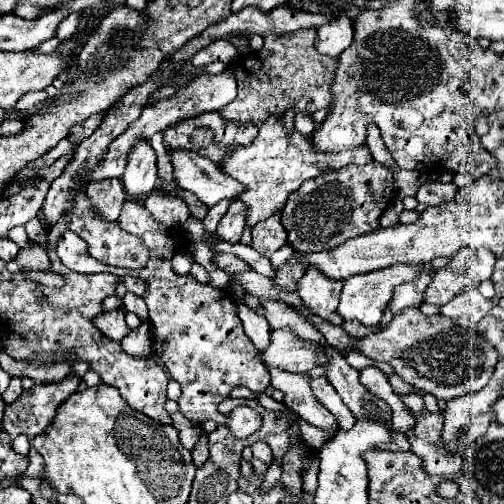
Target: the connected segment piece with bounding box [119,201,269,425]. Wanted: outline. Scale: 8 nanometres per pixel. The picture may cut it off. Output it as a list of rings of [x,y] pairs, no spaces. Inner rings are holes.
[[[125,201],[119,221],[125,231],[143,239],[151,253],[147,267],[133,275],[147,283],[143,301],[147,303],[149,321],[155,331],[155,355],[161,357],[163,365],[183,391],[177,399],[179,413],[197,425],[205,421],[217,421],[221,425],[223,417],[217,411],[217,405],[229,397],[231,389],[241,385],[253,395],[261,395],[269,387],[269,373],[261,363],[259,351],[243,331],[237,305],[225,291],[203,285],[191,275],[177,275],[173,271],[171,259],[177,253],[173,231],[155,221],[143,205]]]

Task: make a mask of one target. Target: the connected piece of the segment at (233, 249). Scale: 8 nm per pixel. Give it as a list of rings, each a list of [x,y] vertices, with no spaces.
[[[221,241],[221,243],[217,243],[217,245],[213,245],[211,247],[211,251],[219,251],[219,253],[235,253],[235,255],[239,255],[241,259],[245,259],[249,265],[251,265],[251,269],[253,271],[257,271],[259,275],[265,275],[265,277],[275,277],[275,269],[273,269],[273,265],[271,265],[271,261],[269,259],[265,259],[265,257],[259,257],[257,255],[257,251],[253,251],[253,247],[247,247],[247,245],[243,245],[243,243],[237,243],[237,245],[229,245],[229,243],[225,243],[225,241]]]

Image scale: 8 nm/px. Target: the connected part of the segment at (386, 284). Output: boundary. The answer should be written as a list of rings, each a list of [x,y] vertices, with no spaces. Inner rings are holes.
[[[421,263],[419,265],[393,265],[393,267],[387,267],[381,271],[371,271],[365,275],[353,275],[353,277],[345,279],[337,313],[341,315],[343,323],[359,321],[361,325],[379,325],[379,321],[383,317],[383,309],[391,301],[393,287],[397,287],[399,283],[415,279],[419,275],[419,271],[425,267],[429,267],[429,265],[421,265]]]

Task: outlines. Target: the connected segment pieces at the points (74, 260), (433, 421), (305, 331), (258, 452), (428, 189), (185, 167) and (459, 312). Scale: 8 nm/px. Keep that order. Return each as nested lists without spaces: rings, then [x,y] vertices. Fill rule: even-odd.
[[[63,233],[57,243],[57,255],[67,269],[77,273],[115,273],[115,267],[103,265],[101,261],[89,257],[85,251],[85,241],[77,235],[67,239]]]
[[[423,411],[419,415],[411,413],[415,419],[415,427],[407,433],[411,443],[411,451],[421,457],[425,473],[429,475],[443,475],[449,477],[461,469],[461,457],[449,457],[441,447],[441,429],[443,429],[443,415],[441,411],[429,413]]]
[[[261,301],[261,305],[265,307],[265,319],[269,321],[271,331],[282,327],[291,327],[301,339],[325,343],[323,335],[315,327],[311,327],[293,307],[279,303],[279,301]]]
[[[257,441],[252,446],[252,452],[254,458],[257,458],[259,460],[262,460],[266,464],[271,463],[272,461],[272,452],[269,448],[269,446],[266,443],[262,443],[263,441]]]
[[[425,183],[417,189],[415,199],[419,203],[425,203],[425,205],[433,207],[433,205],[441,205],[441,203],[451,201],[455,197],[455,193],[457,193],[457,187],[453,183],[447,183],[447,185],[443,185],[443,183]]]
[[[167,151],[175,167],[173,175],[181,189],[195,193],[207,207],[217,205],[221,199],[237,199],[245,187],[231,175],[225,175],[209,159],[193,151]]]
[[[465,289],[455,295],[447,305],[443,305],[441,313],[451,319],[471,317],[471,323],[479,323],[491,311],[491,307],[493,303],[485,299],[477,289]]]

